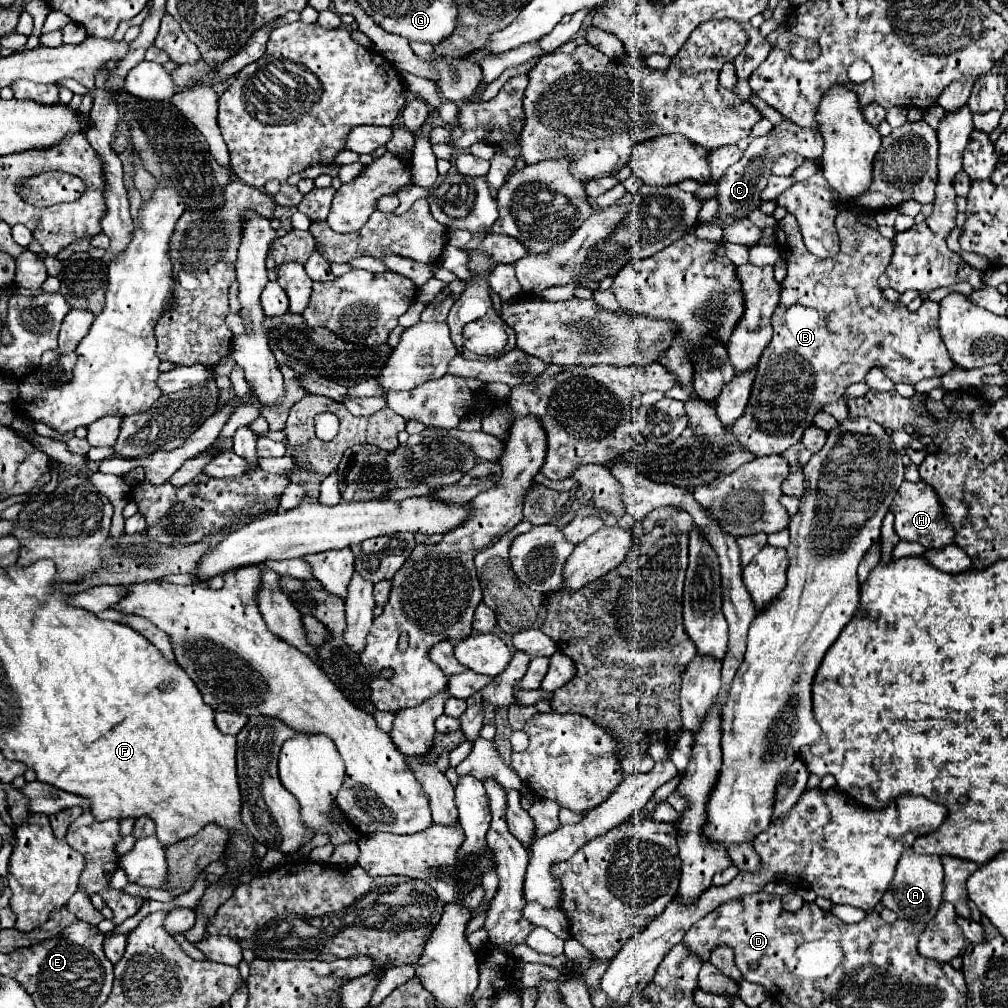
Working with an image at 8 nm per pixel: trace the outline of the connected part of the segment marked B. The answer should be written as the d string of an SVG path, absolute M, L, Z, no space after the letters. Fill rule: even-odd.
M846 213L836 217L834 225L842 241L840 253L830 259L818 259L806 249L796 217L786 215L776 225L776 247L788 263L788 275L782 283L780 305L776 307L772 319L774 337L760 357L746 411L732 425L734 437L740 437L740 441L744 441L744 445L748 445L748 449L752 449L752 453L756 453L758 457L782 453L798 443L804 429L812 425L812 417L822 411L822 405L840 399L846 387L850 387L852 383L864 383L872 367L880 367L894 383L910 385L922 379L942 377L954 367L948 351L944 349L944 343L940 341L938 303L926 299L916 313L908 311L908 307L902 303L890 303L878 287L878 277L886 271L892 259L892 243L890 239L884 239L874 227L860 227L854 223L854 217L848 217ZM760 395L770 405L762 407Z

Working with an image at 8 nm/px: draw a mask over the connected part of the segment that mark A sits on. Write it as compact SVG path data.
M906 849L898 861L896 875L892 879L892 885L882 897L884 907L896 911L898 919L906 919L912 923L928 923L936 913L942 899L944 891L944 869L942 861L936 855L918 855L912 853L912 849Z

